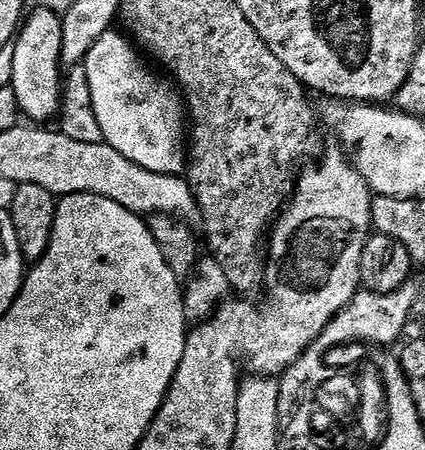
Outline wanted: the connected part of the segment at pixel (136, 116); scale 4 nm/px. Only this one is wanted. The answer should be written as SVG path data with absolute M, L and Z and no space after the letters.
M111 29L107 33L103 33L103 37L99 37L99 41L95 41L95 45L91 45L91 53L87 53L83 64L83 70L85 70L83 71L83 78L87 81L87 85L91 89L91 105L95 109L95 121L99 121L102 140L109 143L119 153L123 153L123 157L127 157L127 161L135 161L135 165L143 165L143 169L151 169L151 173L181 175L187 167L187 108L183 102L182 92L168 78L165 78L166 80L160 79L148 67L150 64L139 54L138 48L120 30L118 31L117 29Z

